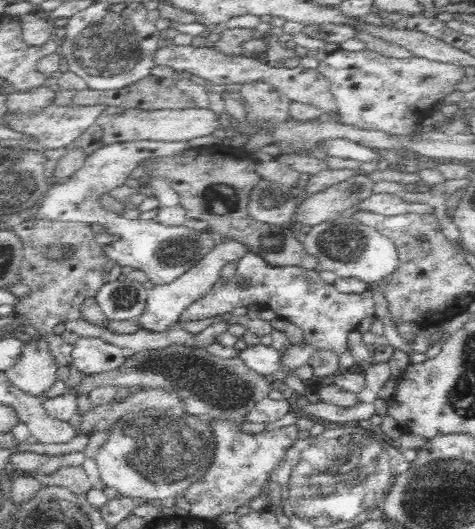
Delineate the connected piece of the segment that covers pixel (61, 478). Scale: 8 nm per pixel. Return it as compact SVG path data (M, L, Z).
M62 465L53 473L45 473L39 469L37 472L26 473L28 477L37 480L42 488L63 487L70 489L75 495L84 494L89 488L89 475L81 465Z

